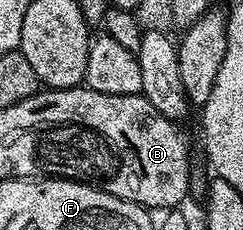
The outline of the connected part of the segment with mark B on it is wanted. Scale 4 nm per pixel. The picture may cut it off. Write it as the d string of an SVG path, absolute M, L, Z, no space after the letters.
M85 84L61 89L64 92L70 92L70 120L92 124L100 128L102 132L106 132L124 152L132 150L131 154L126 156L130 160L130 165L124 165L120 173L105 181L104 187L107 192L122 201L130 201L148 210L155 210L154 208L170 210L181 205L179 203L185 198L190 188L190 156L188 142L175 121L160 114L156 106L148 102L142 93L136 95L105 94L92 90Z

